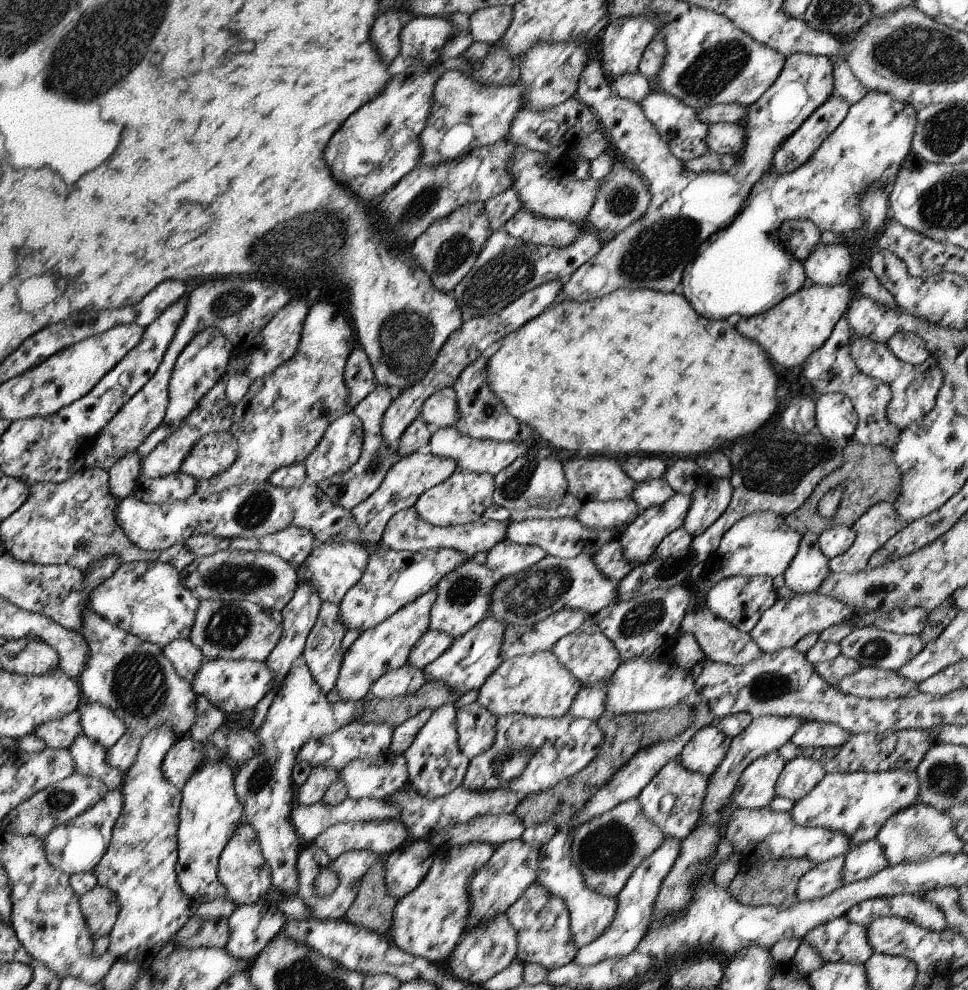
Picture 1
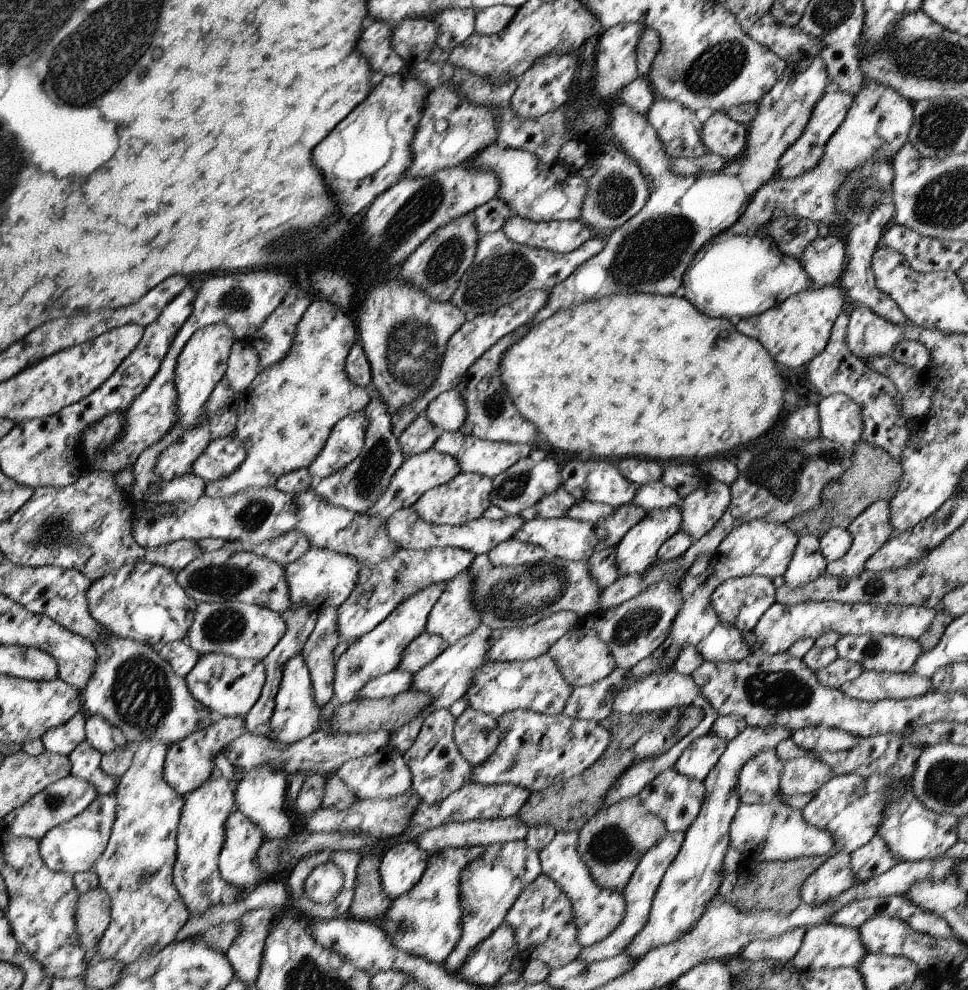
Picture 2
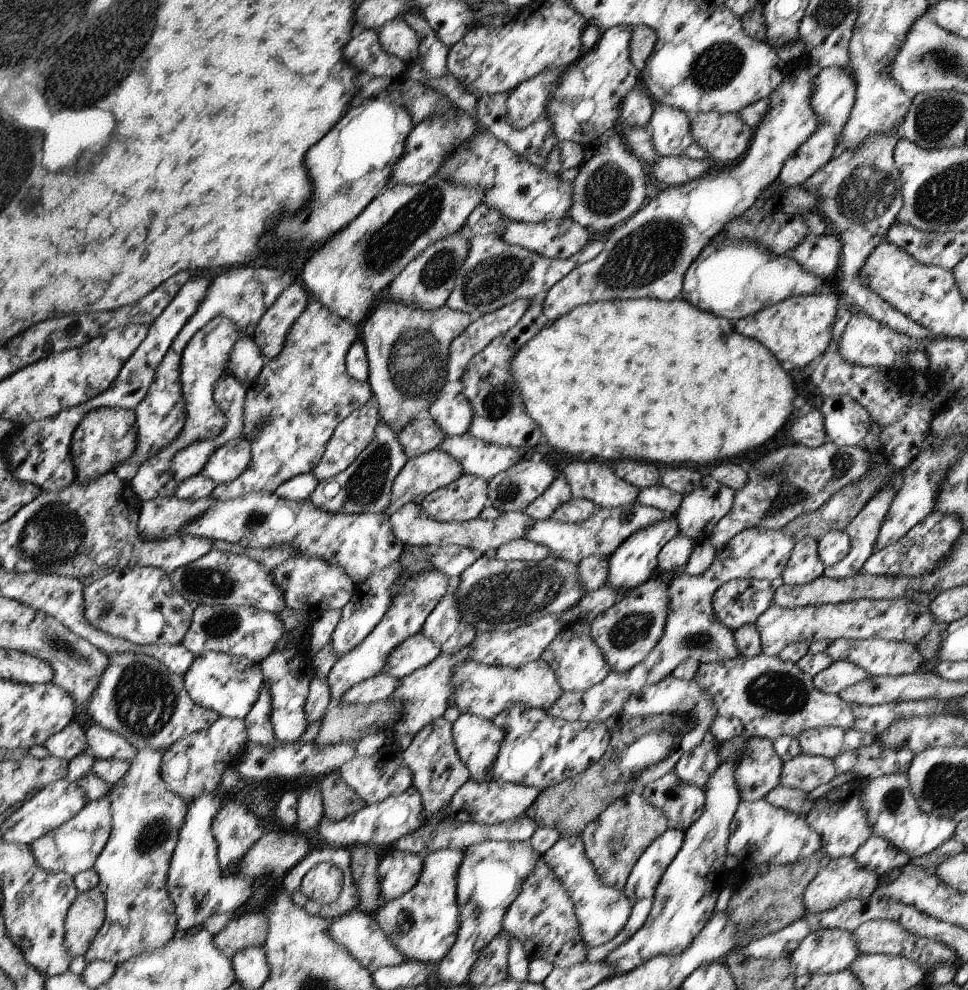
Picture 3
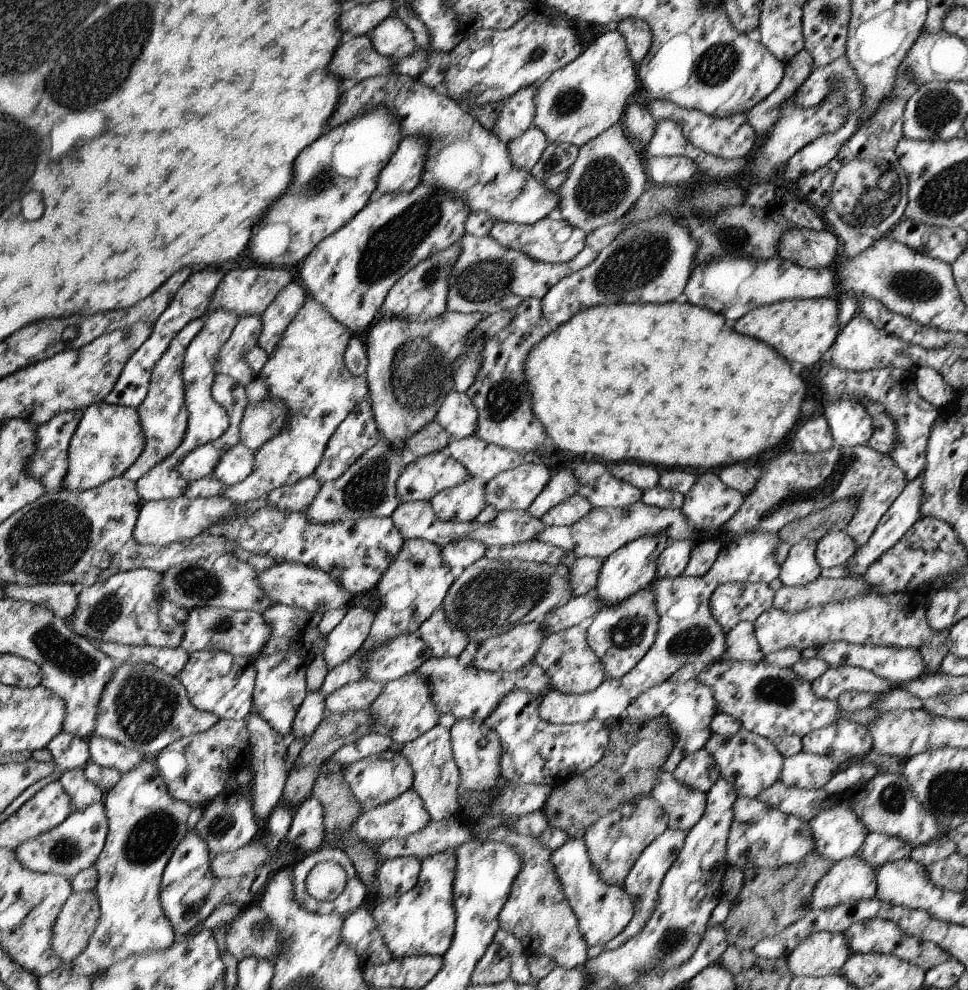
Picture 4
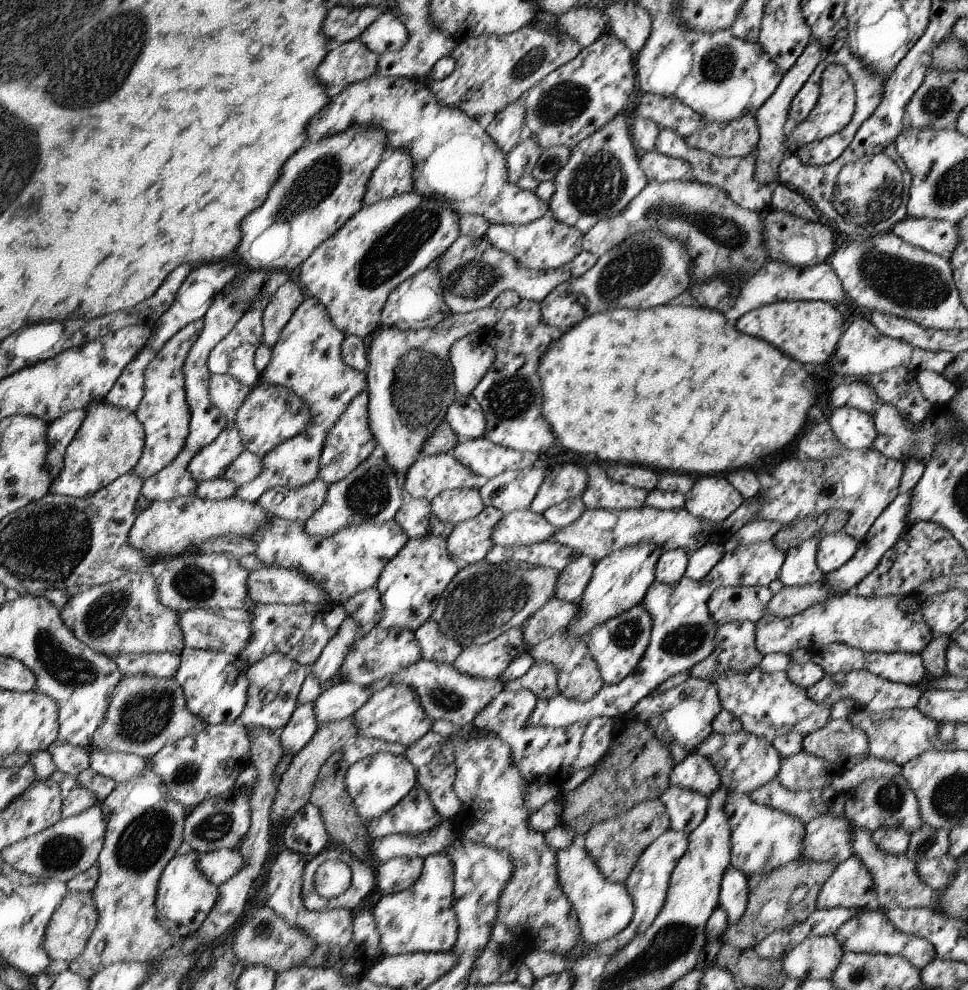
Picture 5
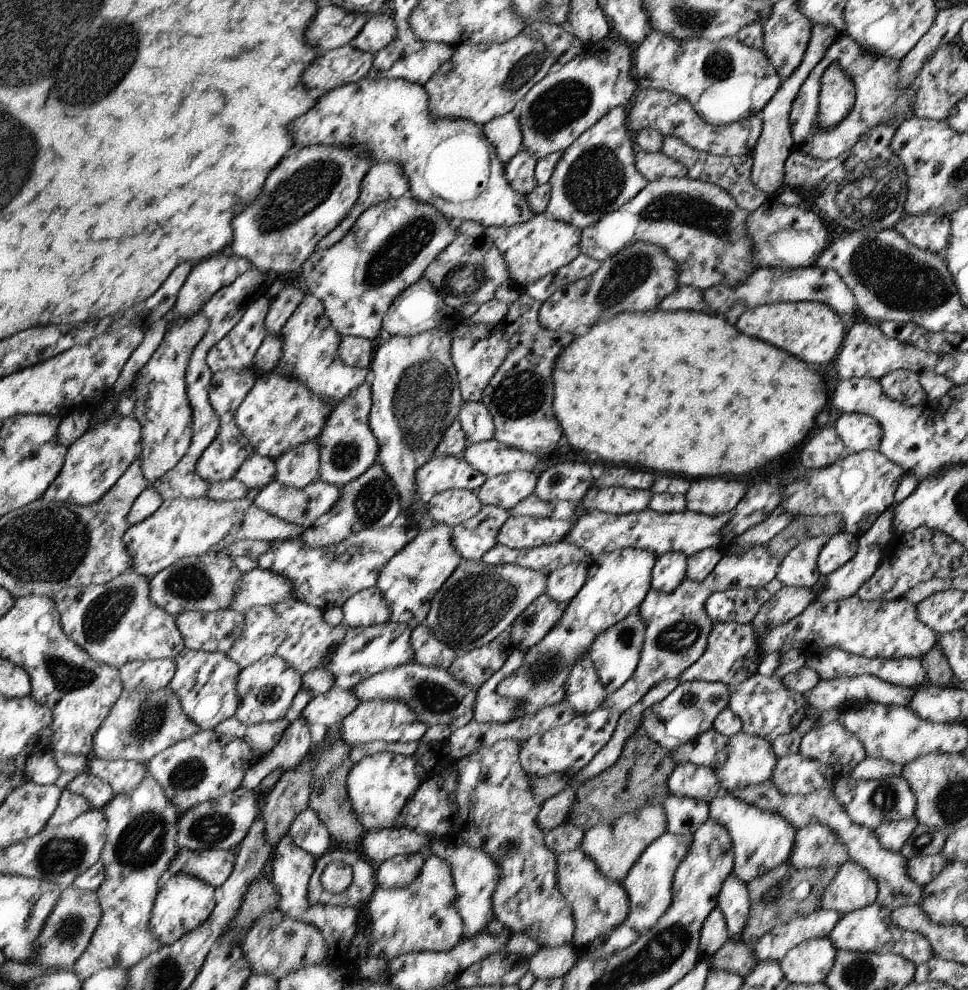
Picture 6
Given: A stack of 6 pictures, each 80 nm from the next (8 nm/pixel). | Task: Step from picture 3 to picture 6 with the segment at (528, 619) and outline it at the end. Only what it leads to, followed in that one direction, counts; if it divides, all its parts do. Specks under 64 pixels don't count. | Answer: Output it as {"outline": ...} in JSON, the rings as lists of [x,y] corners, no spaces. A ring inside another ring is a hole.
{"outline":[[[462,560],[432,600],[424,625],[440,642],[459,653],[481,648],[513,628],[520,614],[536,598],[547,594],[546,584],[548,575],[516,564],[490,565],[482,560]]]}

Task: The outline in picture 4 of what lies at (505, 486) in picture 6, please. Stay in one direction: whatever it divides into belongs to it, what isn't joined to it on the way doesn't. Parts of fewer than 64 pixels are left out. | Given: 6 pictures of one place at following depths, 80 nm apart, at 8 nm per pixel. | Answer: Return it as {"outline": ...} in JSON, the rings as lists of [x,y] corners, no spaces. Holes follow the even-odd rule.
{"outline":[[[534,461],[502,471],[486,482],[487,504],[498,512],[527,510],[550,480],[551,472],[544,464]]]}

